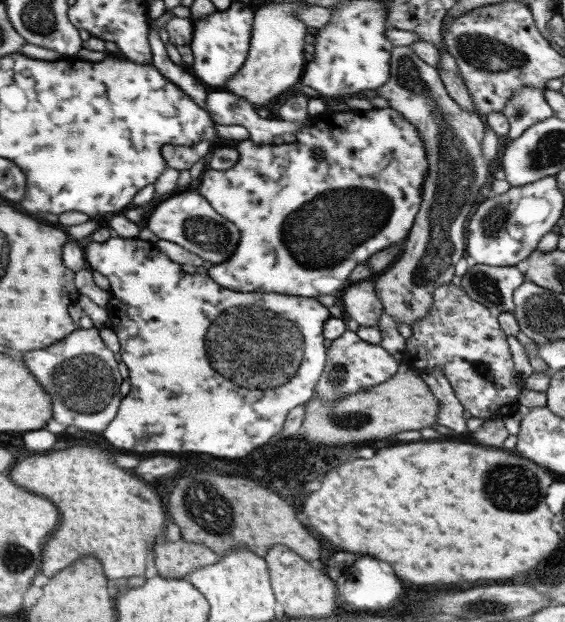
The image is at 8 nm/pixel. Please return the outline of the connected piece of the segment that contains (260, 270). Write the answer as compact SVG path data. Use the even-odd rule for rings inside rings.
M373 107L367 111L351 110L343 111L343 113L323 111L317 115L317 121L315 121L315 116L312 117L311 127L303 127L296 131L293 143L255 145L249 139L235 140L232 148L237 151L238 156L233 167L225 171L209 168L202 170L200 180L196 185L203 199L209 203L215 213L229 221L239 231L238 245L234 247L227 261L212 265L207 270L206 275L218 286L227 287L227 289L243 289L243 293L253 291L315 298L318 295L339 295L350 284L348 277L358 264L363 264L368 257L390 245L406 241L420 207L423 178L427 175L425 148L417 130L399 112L391 108ZM313 149L320 149L320 159L313 156Z

